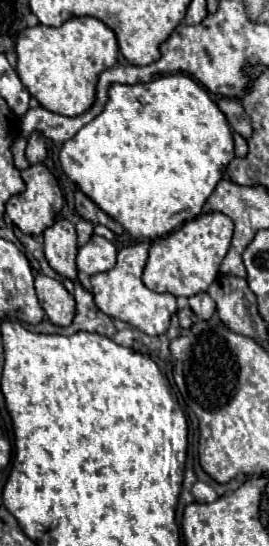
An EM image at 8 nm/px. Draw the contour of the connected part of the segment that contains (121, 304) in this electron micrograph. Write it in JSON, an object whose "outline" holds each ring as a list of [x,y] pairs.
{"outline":[[[152,238],[152,240],[144,240],[140,244],[122,248],[118,252],[118,262],[116,262],[116,266],[112,270],[90,276],[90,282],[92,282],[92,288],[94,288],[92,294],[94,294],[96,306],[104,314],[108,314],[108,316],[112,316],[116,320],[128,322],[128,324],[136,326],[138,330],[146,332],[148,336],[164,334],[168,330],[168,324],[170,324],[172,314],[176,312],[176,298],[172,294],[152,292],[140,280],[142,270],[144,270],[144,264],[146,264],[146,258],[148,258],[148,248],[156,240],[158,238]]]}

